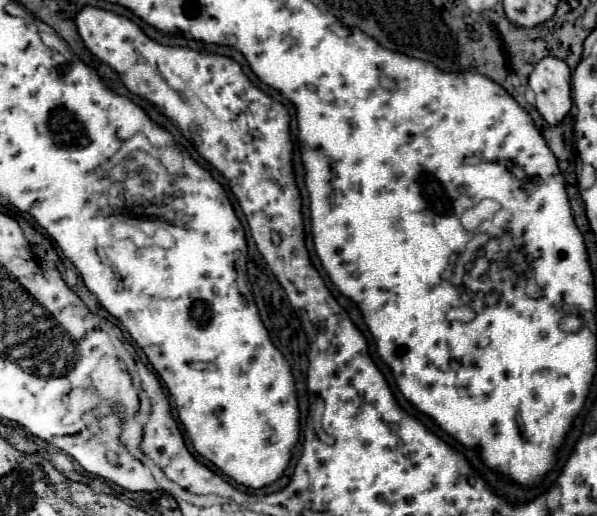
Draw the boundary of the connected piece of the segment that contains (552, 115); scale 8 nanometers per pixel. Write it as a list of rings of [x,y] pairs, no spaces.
[[[551,56],[543,58],[529,76],[529,86],[537,94],[537,110],[553,126],[559,124],[571,110],[569,76],[569,66]]]

